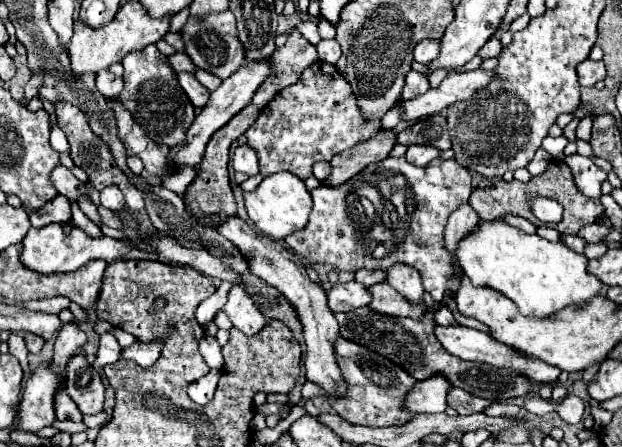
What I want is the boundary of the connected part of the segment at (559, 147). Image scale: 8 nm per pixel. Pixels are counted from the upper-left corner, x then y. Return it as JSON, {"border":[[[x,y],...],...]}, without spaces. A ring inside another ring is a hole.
{"border":[[[548,136],[548,138],[544,138],[542,148],[548,150],[552,156],[558,156],[558,154],[566,148],[566,144],[568,144],[568,140],[566,140],[564,136],[560,136],[560,138],[552,138],[552,136]]]}

